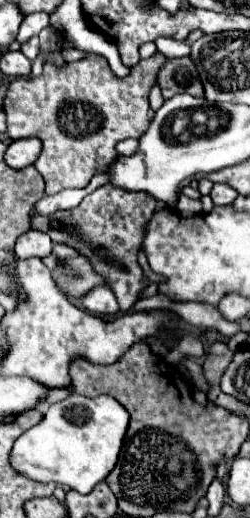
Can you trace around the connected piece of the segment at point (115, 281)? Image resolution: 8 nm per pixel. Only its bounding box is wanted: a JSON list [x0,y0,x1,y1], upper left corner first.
[31,186,157,312]

